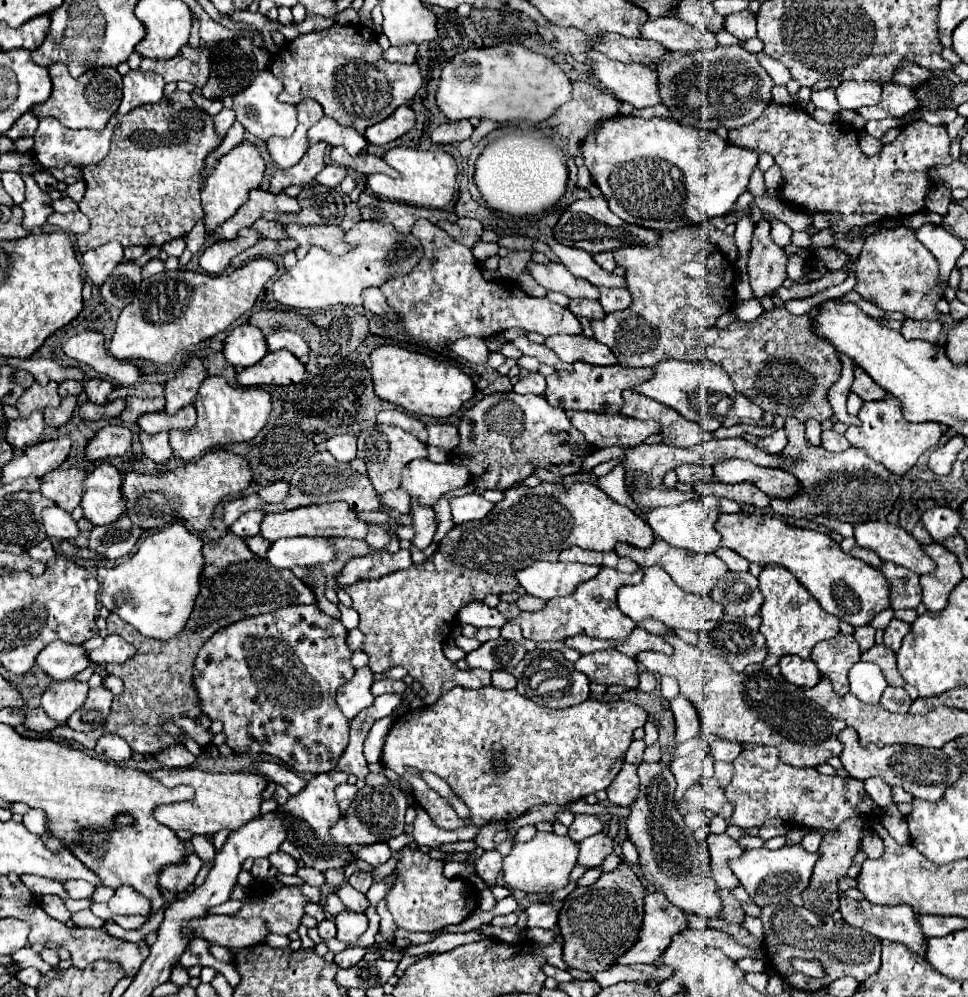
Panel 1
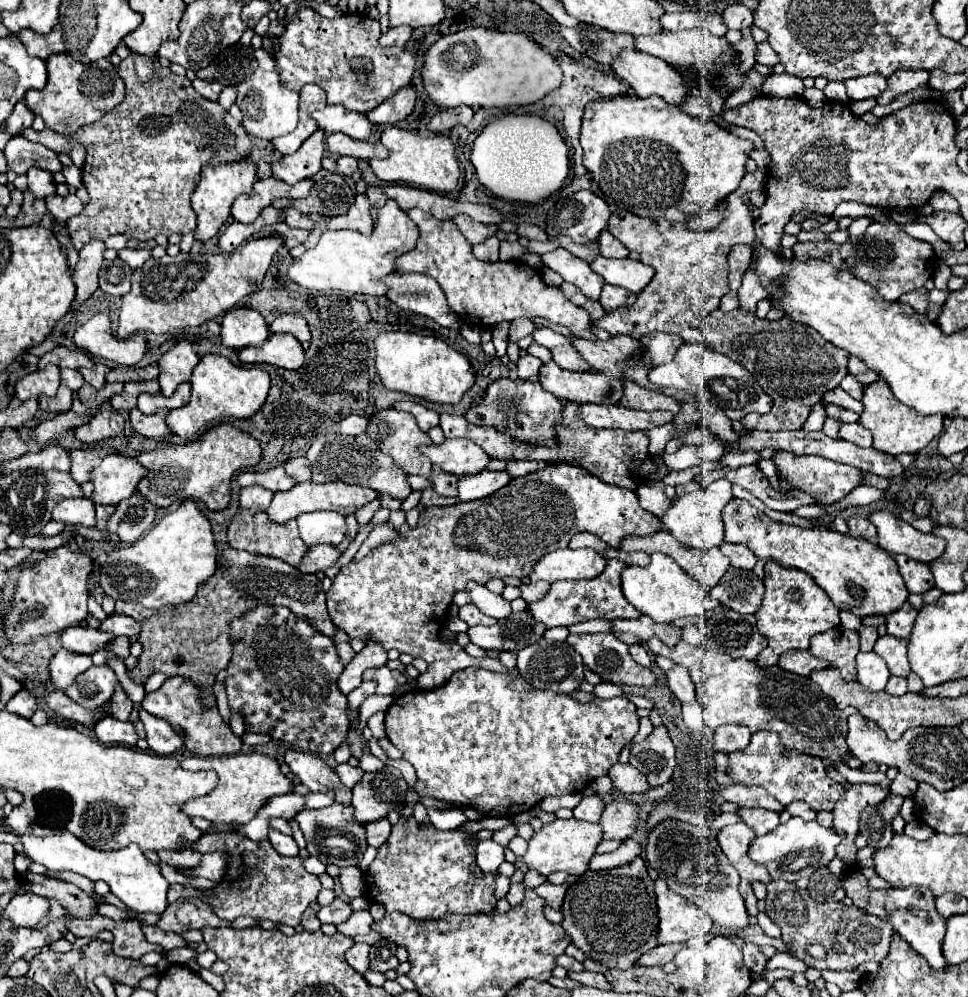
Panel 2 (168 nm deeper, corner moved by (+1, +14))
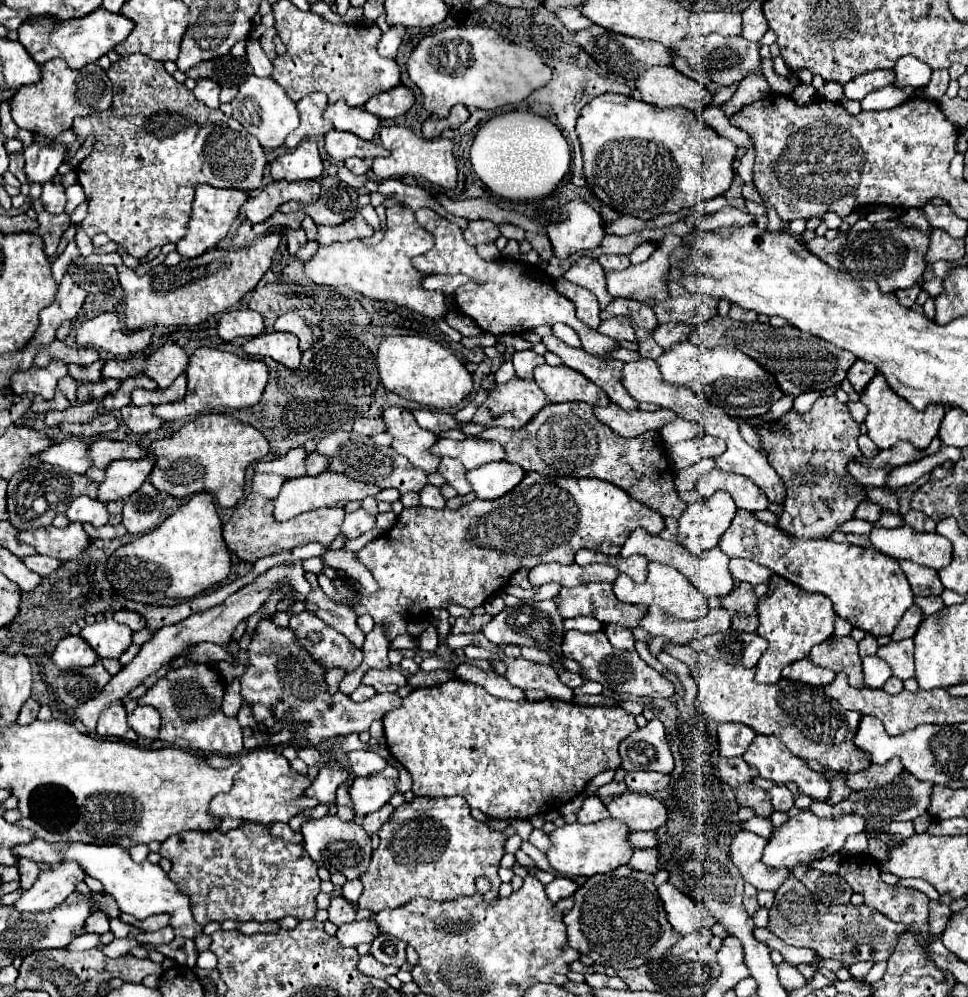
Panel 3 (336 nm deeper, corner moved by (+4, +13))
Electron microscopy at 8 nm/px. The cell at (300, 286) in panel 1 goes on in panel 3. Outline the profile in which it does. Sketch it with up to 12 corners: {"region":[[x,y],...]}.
{"region":[[407,205],[387,207],[377,245],[319,247],[305,261],[317,285],[349,287],[409,307],[454,342],[439,291],[411,257],[433,247]]}

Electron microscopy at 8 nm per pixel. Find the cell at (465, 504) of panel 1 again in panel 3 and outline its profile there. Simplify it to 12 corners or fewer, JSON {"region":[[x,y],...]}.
{"region":[[487,463],[467,473],[477,499],[497,499],[523,477],[521,467]]}

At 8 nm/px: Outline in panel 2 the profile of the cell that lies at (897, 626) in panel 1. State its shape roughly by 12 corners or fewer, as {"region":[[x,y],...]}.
{"region":[[908,602],[886,618],[888,634],[908,638],[918,610]]}

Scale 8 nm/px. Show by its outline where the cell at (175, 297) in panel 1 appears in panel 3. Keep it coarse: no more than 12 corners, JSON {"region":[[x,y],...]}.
{"region":[[281,235],[145,275],[121,265],[125,325],[197,325],[267,273]]}

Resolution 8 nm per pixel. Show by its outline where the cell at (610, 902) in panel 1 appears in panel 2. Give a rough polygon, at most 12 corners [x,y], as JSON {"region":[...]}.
{"region":[[642,858],[582,874],[562,926],[588,958],[628,970],[656,942]]}

